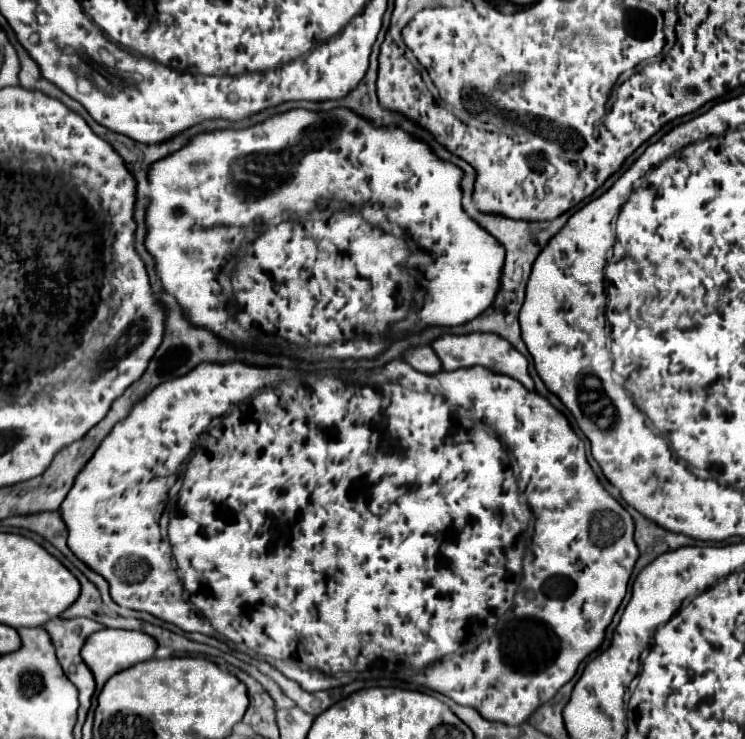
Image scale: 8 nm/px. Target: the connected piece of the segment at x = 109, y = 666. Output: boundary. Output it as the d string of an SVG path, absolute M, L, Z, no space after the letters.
M104 628L104 630L94 632L86 640L86 644L82 648L82 658L88 664L88 668L92 670L94 678L96 678L96 686L100 690L112 674L116 674L120 670L126 670L126 668L130 668L130 666L134 666L138 662L144 662L144 660L154 658L156 648L158 648L158 642L150 634L146 634L146 632L140 632L140 630L136 632L136 630Z

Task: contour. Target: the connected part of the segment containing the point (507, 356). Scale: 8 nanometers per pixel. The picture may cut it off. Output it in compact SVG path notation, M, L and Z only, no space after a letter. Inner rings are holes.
M444 334L442 338L438 338L432 344L432 350L438 354L438 358L442 362L442 368L446 372L460 370L460 368L482 366L482 368L486 368L490 372L510 376L510 378L518 380L524 388L534 390L534 382L532 382L532 378L528 374L528 360L510 342L506 342L504 338L498 338L496 334L468 334L468 336L450 336L450 334Z

